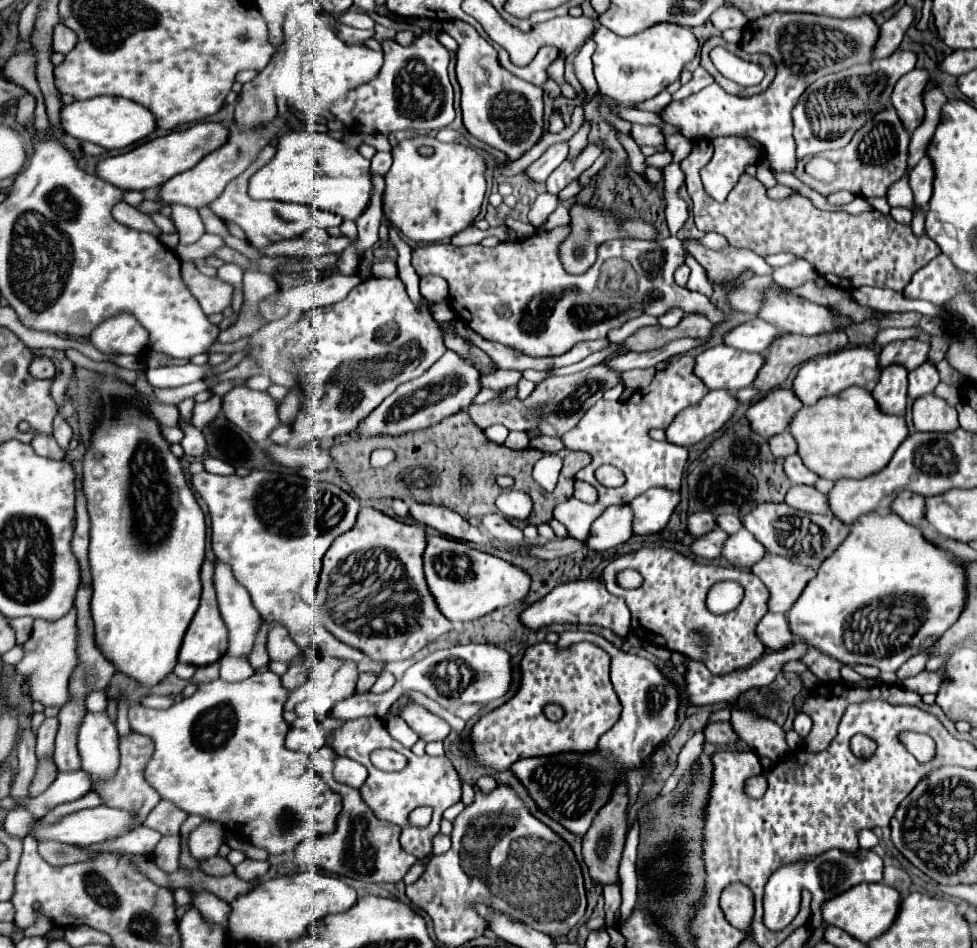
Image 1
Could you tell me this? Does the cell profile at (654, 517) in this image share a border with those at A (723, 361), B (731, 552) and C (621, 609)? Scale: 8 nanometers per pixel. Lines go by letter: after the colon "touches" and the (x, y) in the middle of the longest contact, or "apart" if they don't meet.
A: apart
B: apart
C: apart

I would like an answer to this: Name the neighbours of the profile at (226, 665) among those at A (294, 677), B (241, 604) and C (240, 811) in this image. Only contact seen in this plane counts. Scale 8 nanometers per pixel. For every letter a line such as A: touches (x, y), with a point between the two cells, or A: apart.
A: apart
B: touches (235, 657)
C: touches (237, 681)

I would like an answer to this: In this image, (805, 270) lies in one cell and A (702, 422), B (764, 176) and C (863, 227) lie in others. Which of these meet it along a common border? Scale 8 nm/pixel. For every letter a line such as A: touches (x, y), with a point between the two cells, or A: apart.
A: apart
B: apart
C: touches (810, 264)

